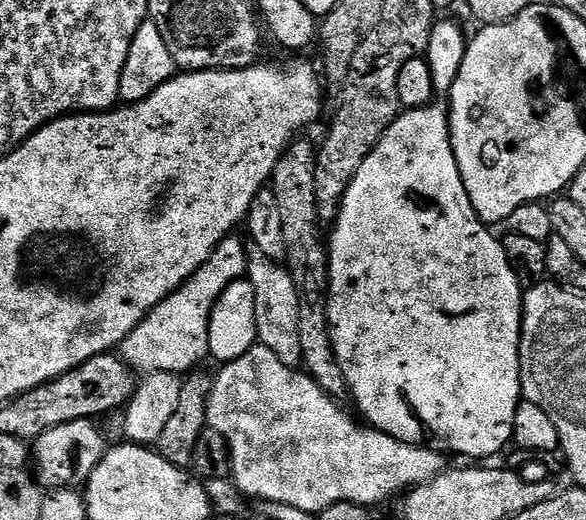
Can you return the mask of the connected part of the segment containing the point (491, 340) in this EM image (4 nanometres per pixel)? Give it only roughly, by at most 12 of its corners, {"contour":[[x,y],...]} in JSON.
{"contour":[[399,112],[328,237],[367,426],[494,457],[524,286],[450,114]]}

